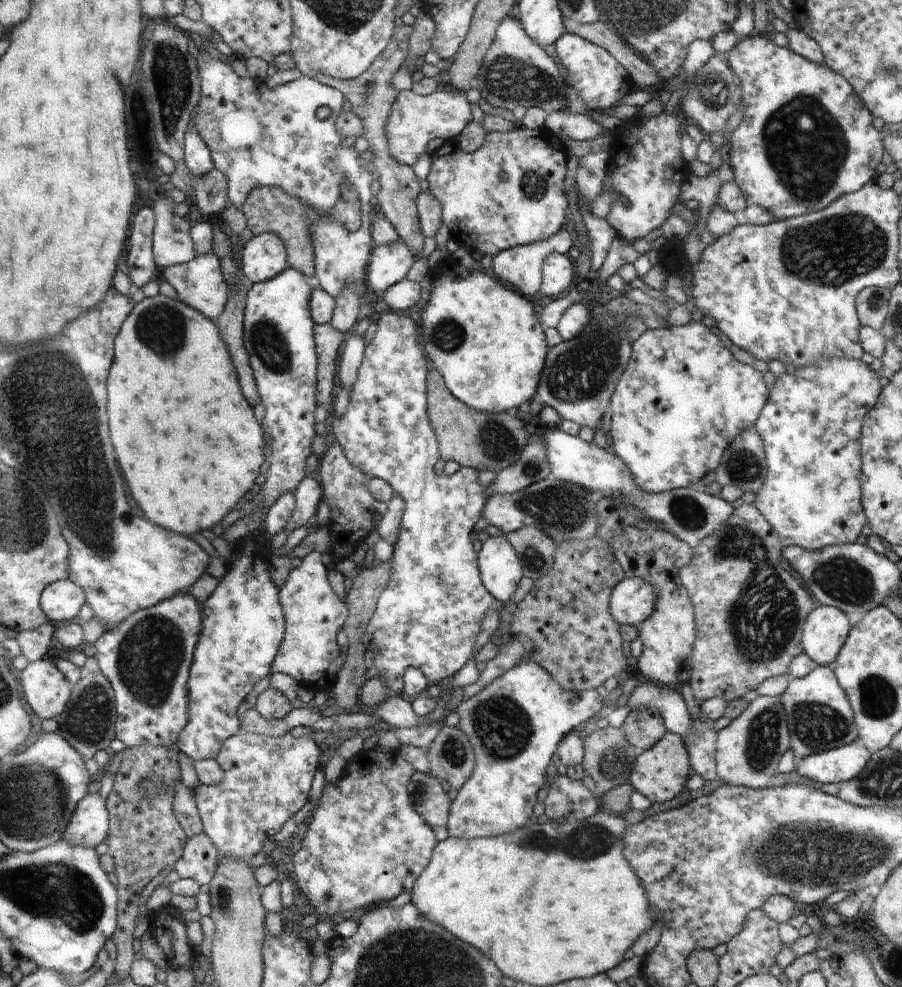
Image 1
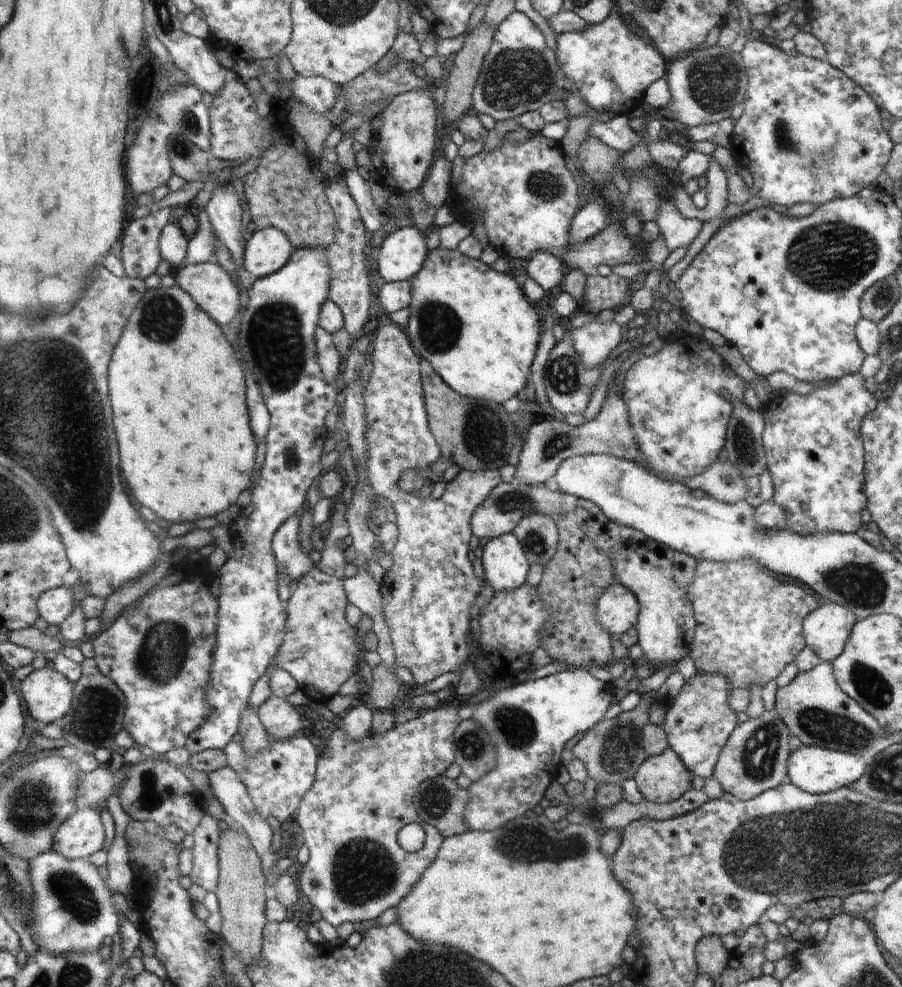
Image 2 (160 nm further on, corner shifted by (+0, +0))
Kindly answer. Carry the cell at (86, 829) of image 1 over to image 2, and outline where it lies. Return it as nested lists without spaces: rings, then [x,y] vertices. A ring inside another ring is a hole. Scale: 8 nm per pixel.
[[[79,810],[59,830],[54,850],[68,858],[90,858],[104,848],[106,830],[100,812]]]

